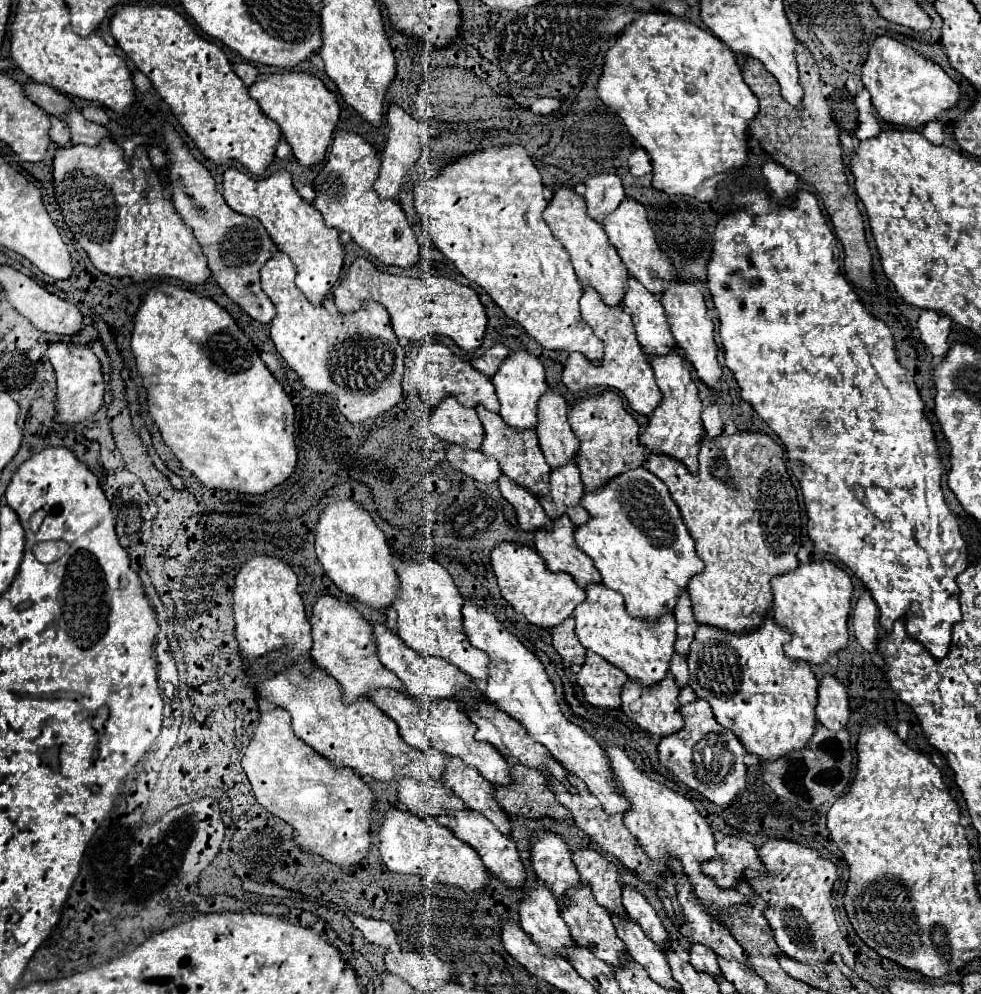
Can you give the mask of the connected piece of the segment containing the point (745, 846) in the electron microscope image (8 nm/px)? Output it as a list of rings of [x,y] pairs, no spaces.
[[[722,833],[716,835],[716,851],[718,855],[712,861],[704,861],[702,869],[724,889],[732,889],[736,879],[740,879],[746,869],[764,871],[756,847],[742,837]]]

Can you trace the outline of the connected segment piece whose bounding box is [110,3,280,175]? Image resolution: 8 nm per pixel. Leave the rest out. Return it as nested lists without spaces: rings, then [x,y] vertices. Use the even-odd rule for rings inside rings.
[[[160,3],[116,5],[116,13],[110,17],[110,31],[118,47],[150,79],[152,87],[168,103],[178,123],[186,129],[186,133],[190,135],[190,139],[196,143],[196,147],[202,151],[206,159],[210,159],[216,165],[236,159],[256,175],[270,165],[270,161],[274,159],[276,143],[280,139],[280,127],[262,113],[262,109],[254,99],[248,97],[248,87],[234,73],[230,61],[226,59],[224,51],[216,43],[200,37],[182,15],[178,15],[174,9]]]

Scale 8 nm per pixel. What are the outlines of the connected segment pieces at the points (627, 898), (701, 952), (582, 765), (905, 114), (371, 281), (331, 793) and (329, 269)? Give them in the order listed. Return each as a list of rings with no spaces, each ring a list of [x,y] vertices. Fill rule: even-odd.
[[[626,885],[624,893],[622,893],[622,905],[624,905],[626,913],[634,921],[638,921],[638,925],[644,929],[644,933],[648,933],[648,937],[654,943],[658,943],[662,949],[668,947],[668,933],[666,933],[662,921],[658,919],[654,907],[648,903],[648,899],[640,891]]]
[[[692,943],[692,947],[690,947],[690,961],[692,961],[692,965],[698,971],[706,971],[710,975],[720,975],[716,953],[712,953],[712,949],[708,949],[706,945]]]
[[[472,599],[464,603],[462,617],[464,635],[468,637],[468,641],[490,657],[484,695],[502,711],[518,719],[534,741],[542,743],[566,769],[576,773],[586,783],[588,791],[602,803],[606,813],[624,813],[628,809],[628,803],[612,785],[612,771],[606,751],[582,727],[564,717],[556,701],[556,689],[540,659],[530,649],[526,649],[524,643],[516,635],[512,635],[502,621],[486,611],[486,607],[476,605]]]
[[[880,35],[872,43],[862,65],[862,81],[872,95],[872,105],[876,107],[878,115],[896,125],[920,127],[932,119],[940,119],[942,113],[958,101],[958,85],[938,63],[922,57],[912,47],[888,35]]]
[[[358,257],[348,267],[346,277],[336,283],[334,301],[342,313],[350,313],[358,309],[358,305],[366,299],[380,301],[388,309],[392,329],[398,337],[424,341],[432,335],[448,335],[464,351],[474,351],[482,343],[486,329],[484,305],[470,287],[460,285],[458,281],[446,277],[388,275],[378,271],[378,267],[372,261]]]
[[[282,707],[260,711],[258,725],[242,757],[242,769],[258,803],[294,827],[296,843],[304,851],[322,855],[340,867],[356,865],[366,857],[370,847],[372,791],[352,769],[338,769],[298,739],[290,729],[288,711]]]
[[[230,167],[222,175],[222,195],[226,203],[242,215],[250,215],[262,221],[272,241],[284,251],[296,267],[296,287],[312,301],[322,303],[340,277],[344,263],[344,249],[338,239],[338,231],[324,225],[320,213],[306,203],[294,189],[288,171],[276,171],[266,179],[252,179],[244,171]]]

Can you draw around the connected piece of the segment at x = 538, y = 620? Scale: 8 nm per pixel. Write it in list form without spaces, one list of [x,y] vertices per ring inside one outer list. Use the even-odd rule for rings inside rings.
[[[500,541],[492,549],[492,569],[498,579],[498,587],[502,597],[514,607],[516,613],[522,613],[530,623],[540,627],[554,627],[560,625],[564,619],[572,615],[576,605],[584,601],[584,589],[576,587],[572,575],[566,573],[552,573],[544,565],[544,559],[536,553],[536,549],[518,545],[512,541]]]

